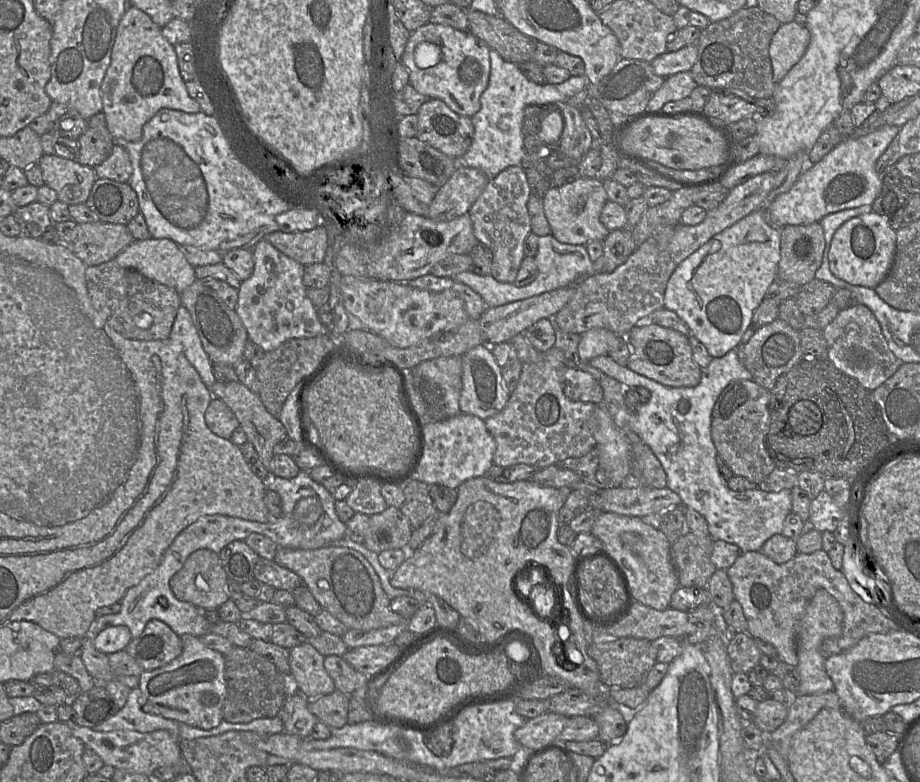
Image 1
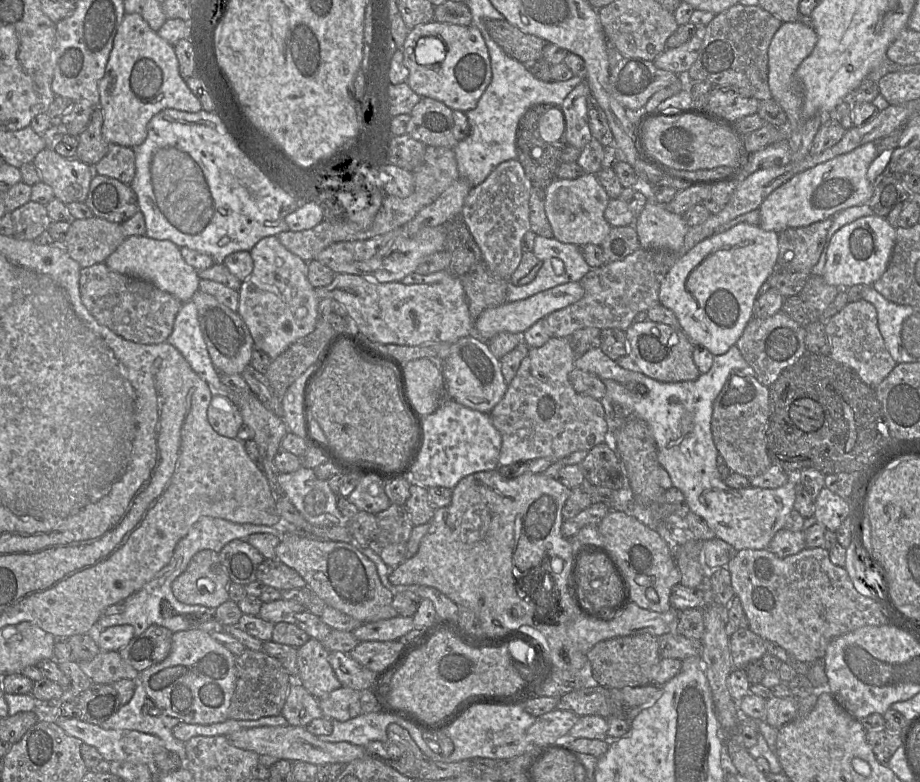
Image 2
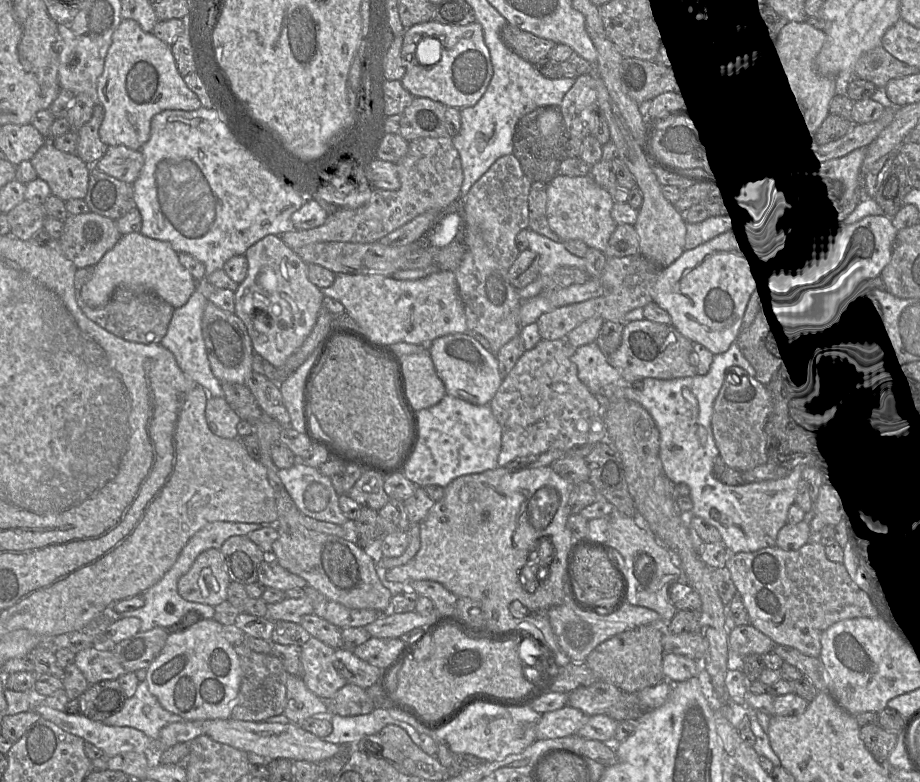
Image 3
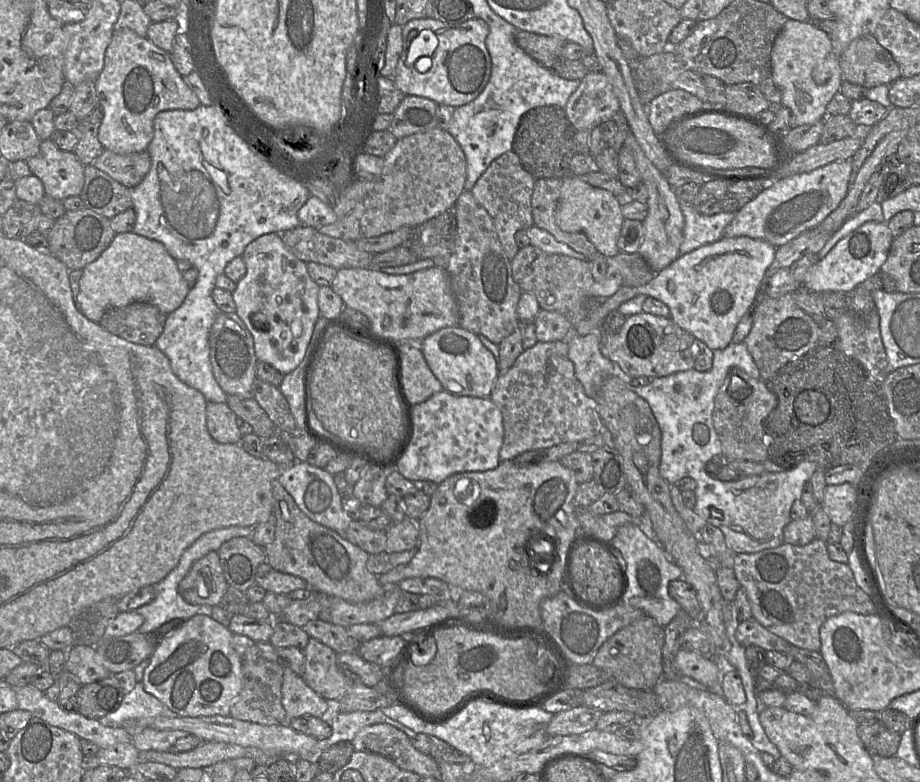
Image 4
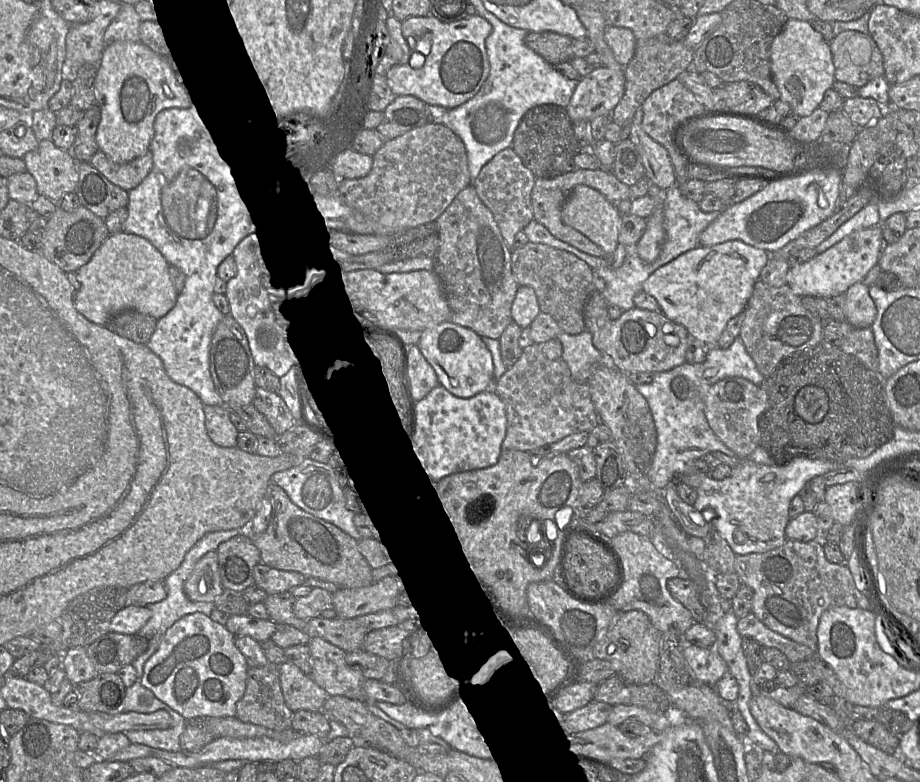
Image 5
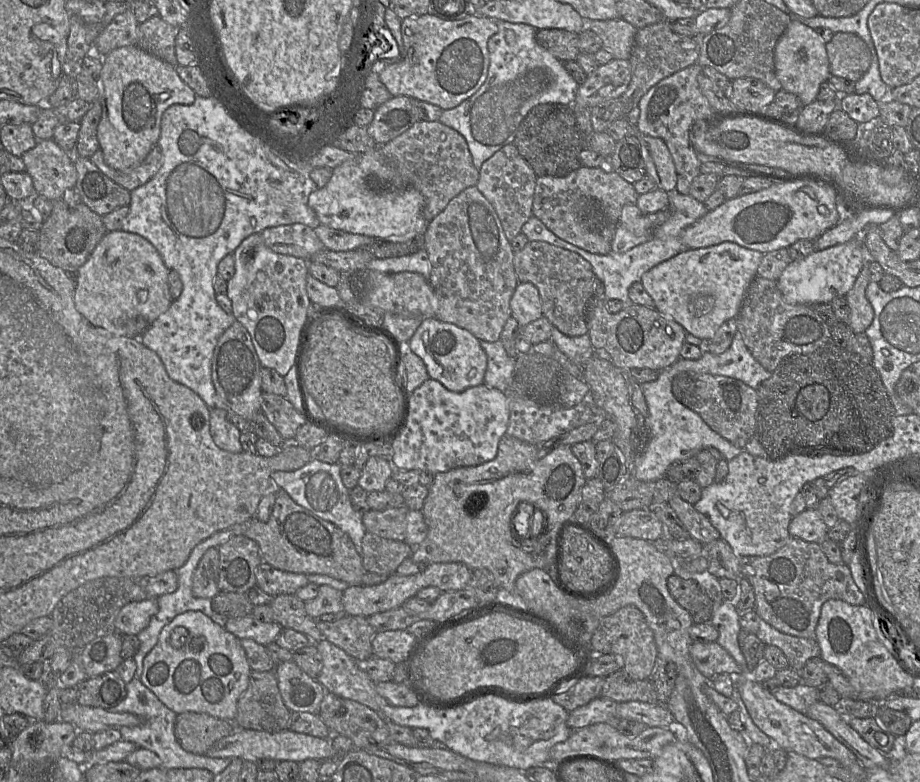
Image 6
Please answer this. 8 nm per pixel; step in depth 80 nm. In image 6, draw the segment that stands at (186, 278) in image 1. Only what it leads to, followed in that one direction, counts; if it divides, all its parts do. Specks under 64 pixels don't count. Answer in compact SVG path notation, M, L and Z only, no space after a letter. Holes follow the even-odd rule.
M123 230L107 231L76 272L75 307L93 326L126 335L128 321L144 319L150 324L170 307L168 274L161 255L147 239Z

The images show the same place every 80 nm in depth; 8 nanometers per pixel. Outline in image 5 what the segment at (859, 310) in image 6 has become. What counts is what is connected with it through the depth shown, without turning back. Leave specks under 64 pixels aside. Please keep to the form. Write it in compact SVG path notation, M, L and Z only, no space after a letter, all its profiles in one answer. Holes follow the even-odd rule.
M862 281L853 284L845 293L847 323L855 328L871 327L877 310L869 295L869 287Z

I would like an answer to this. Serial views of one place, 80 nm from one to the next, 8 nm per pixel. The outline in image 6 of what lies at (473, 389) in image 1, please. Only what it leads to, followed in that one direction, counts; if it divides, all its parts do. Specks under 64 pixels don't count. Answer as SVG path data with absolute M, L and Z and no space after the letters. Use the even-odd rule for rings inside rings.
M436 317L426 318L407 345L422 359L429 377L452 392L462 392L484 382L487 355L480 345L480 340L463 328L440 321Z

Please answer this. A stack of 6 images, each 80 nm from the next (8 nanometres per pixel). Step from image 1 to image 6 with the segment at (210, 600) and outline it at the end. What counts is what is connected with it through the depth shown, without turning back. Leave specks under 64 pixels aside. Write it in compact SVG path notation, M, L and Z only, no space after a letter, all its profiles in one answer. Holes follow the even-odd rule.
M209 548L200 559L192 579L192 593L197 598L213 599L218 593L219 552Z

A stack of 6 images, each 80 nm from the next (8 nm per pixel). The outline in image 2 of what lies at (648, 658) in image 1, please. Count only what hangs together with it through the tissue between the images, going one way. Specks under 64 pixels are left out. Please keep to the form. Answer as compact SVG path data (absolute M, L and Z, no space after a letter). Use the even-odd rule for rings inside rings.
M637 634L600 641L586 654L591 666L594 681L605 688L622 689L654 683L659 654L658 638L650 634Z

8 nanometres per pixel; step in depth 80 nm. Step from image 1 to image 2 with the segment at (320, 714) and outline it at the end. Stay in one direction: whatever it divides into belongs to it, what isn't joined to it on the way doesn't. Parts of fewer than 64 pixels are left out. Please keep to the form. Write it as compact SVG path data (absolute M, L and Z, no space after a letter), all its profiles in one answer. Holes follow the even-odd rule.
M343 687L332 691L319 700L323 717L341 722L348 721L362 714L360 691Z

